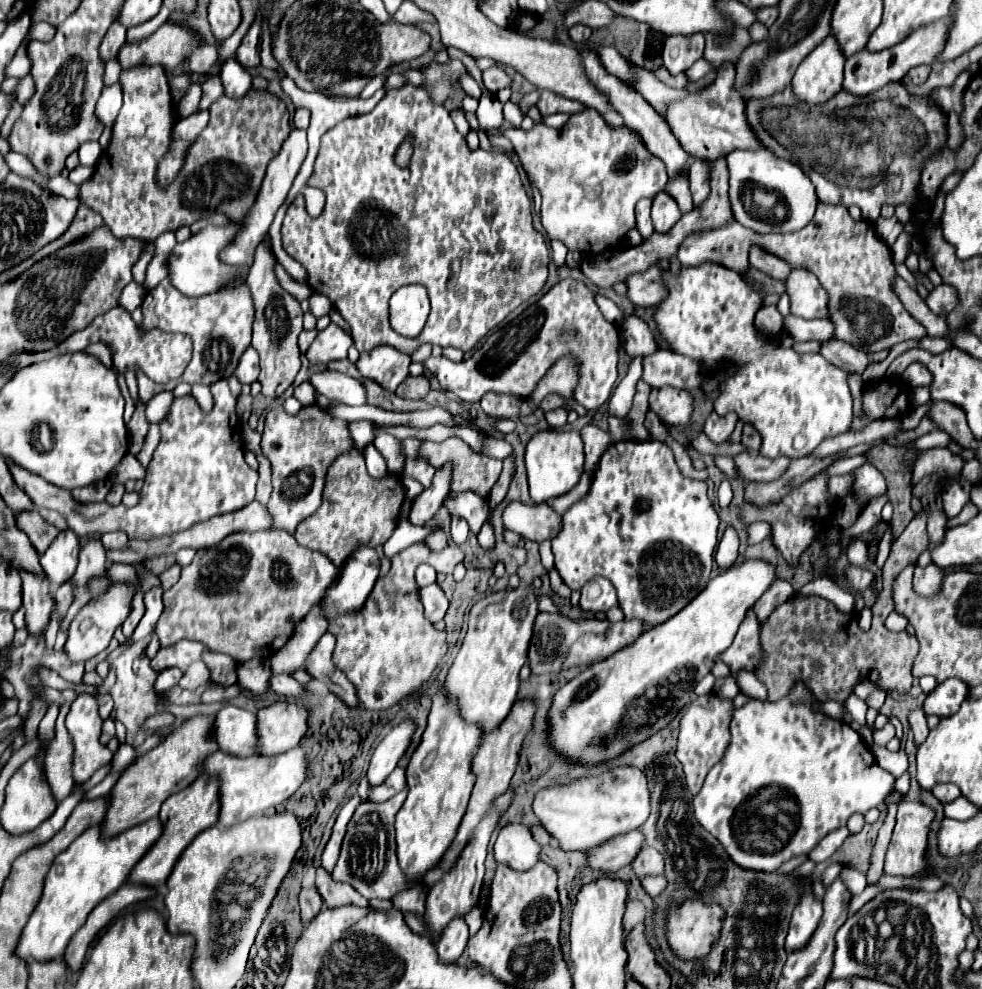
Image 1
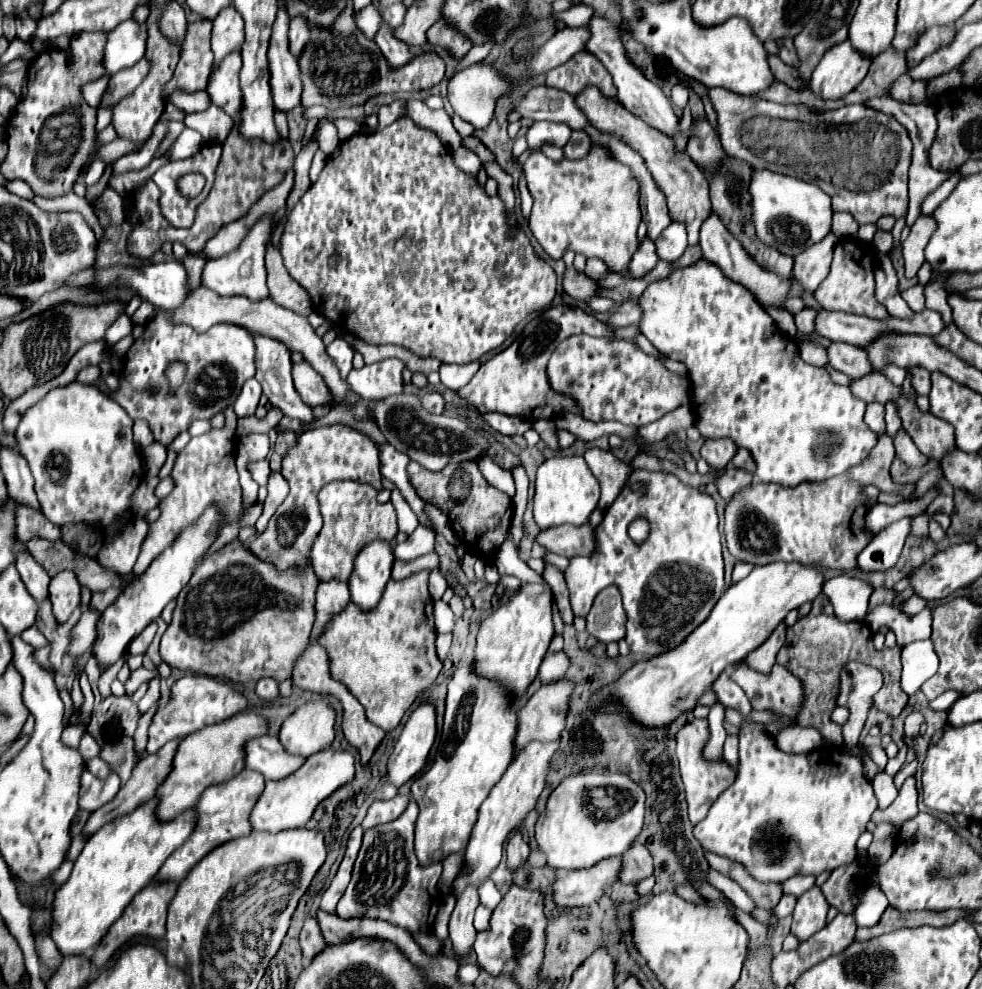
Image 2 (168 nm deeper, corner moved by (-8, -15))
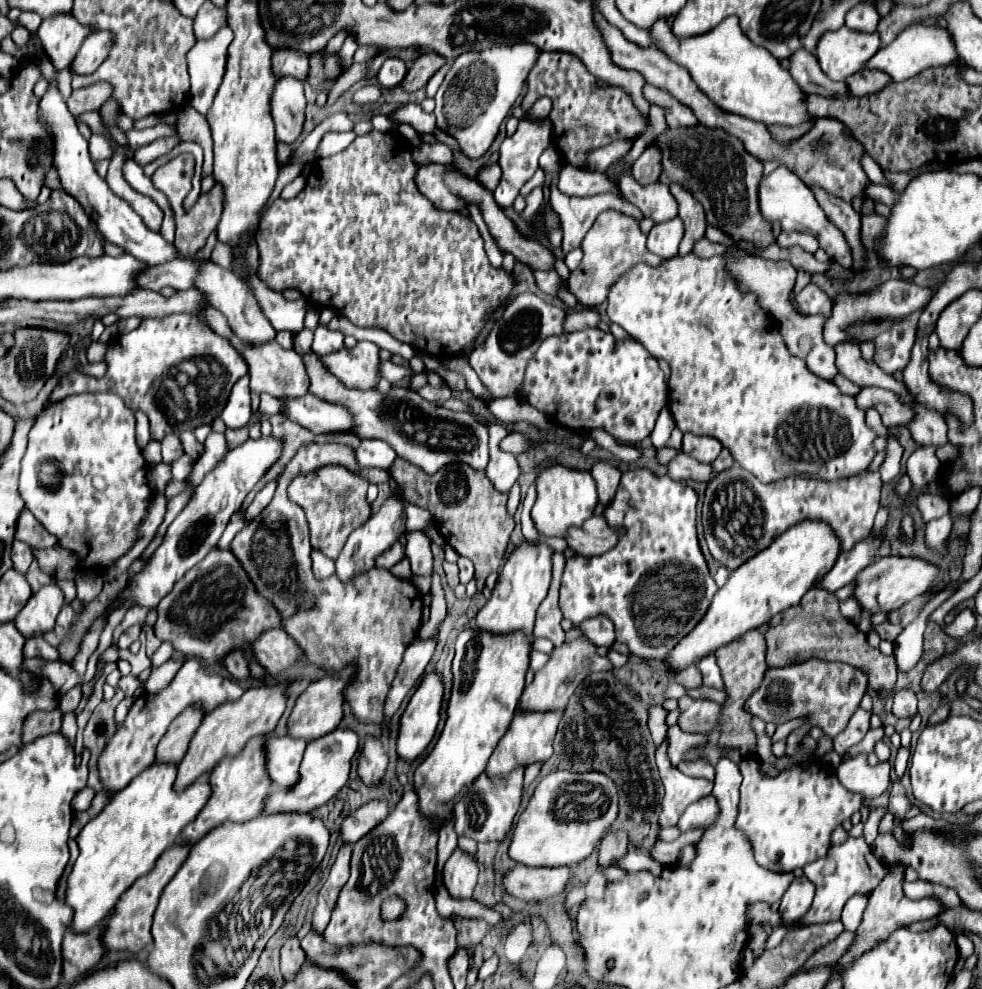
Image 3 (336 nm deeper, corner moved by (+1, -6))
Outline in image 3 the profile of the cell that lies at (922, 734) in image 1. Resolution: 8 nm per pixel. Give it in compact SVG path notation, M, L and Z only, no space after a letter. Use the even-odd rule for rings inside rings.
M902 689L894 695L894 707L892 707L894 717L898 719L908 719L916 715L916 695L910 689Z

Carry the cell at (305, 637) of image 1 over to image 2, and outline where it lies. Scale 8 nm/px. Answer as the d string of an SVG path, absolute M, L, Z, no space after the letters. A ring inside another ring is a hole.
M341 580L319 582L315 596L317 596L317 620L313 626L311 642L315 642L315 638L325 628L325 624L331 620L331 616L337 614L351 600L347 582L341 582Z

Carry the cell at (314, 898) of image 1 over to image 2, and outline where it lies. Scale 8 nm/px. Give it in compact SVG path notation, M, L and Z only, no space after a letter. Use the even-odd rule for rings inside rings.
M315 918L305 920L305 926L303 926L301 936L299 936L299 944L301 944L301 954L307 962L313 960L327 946L321 932L319 932L319 924Z

